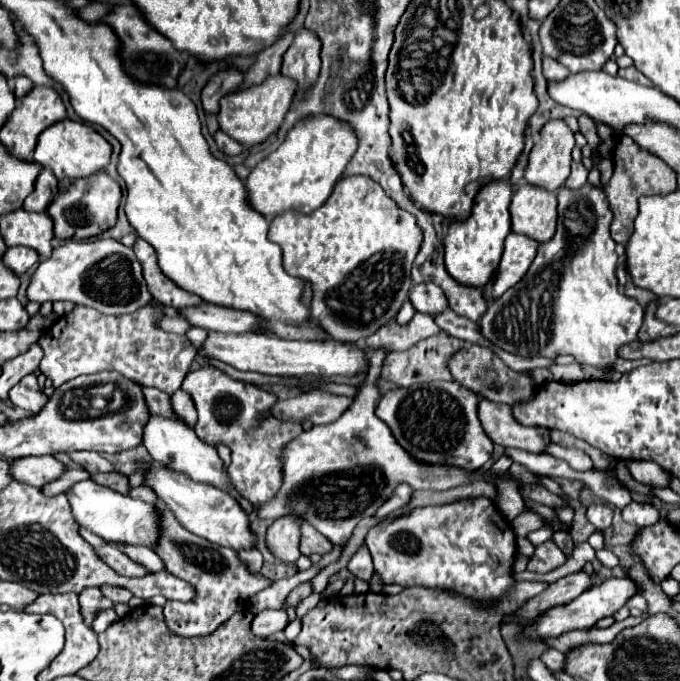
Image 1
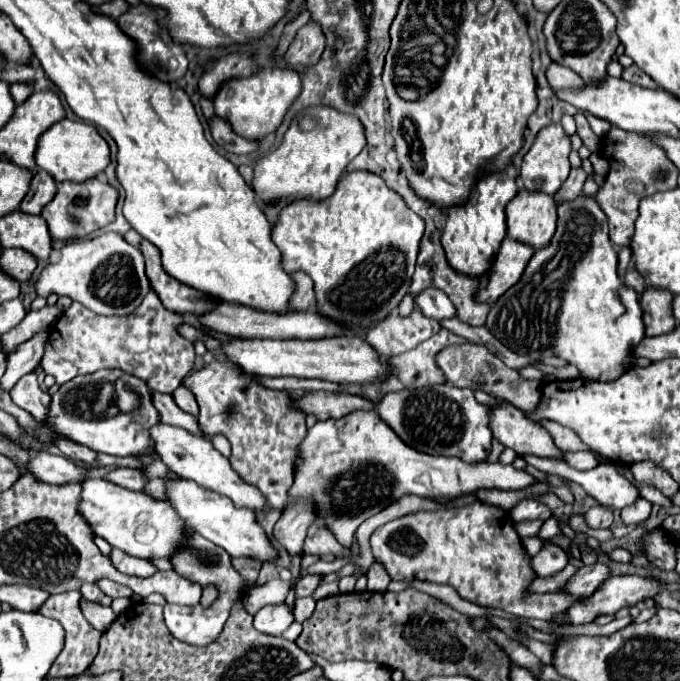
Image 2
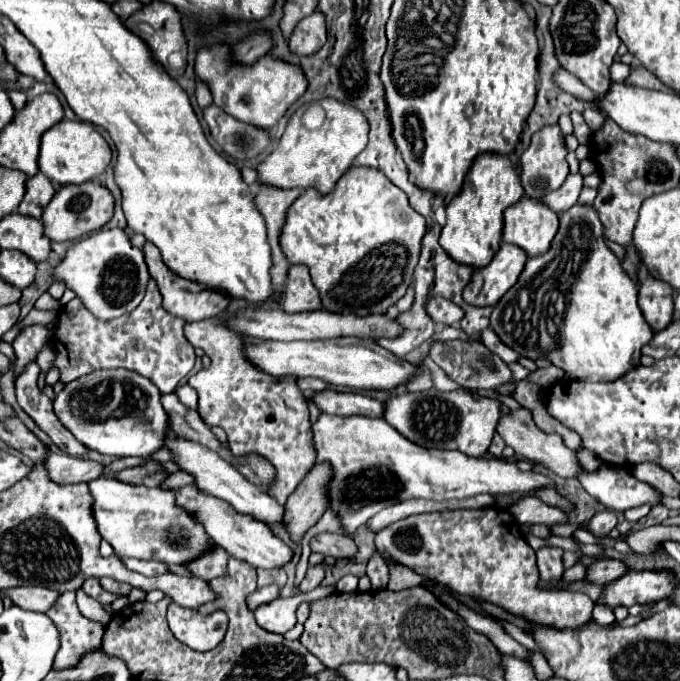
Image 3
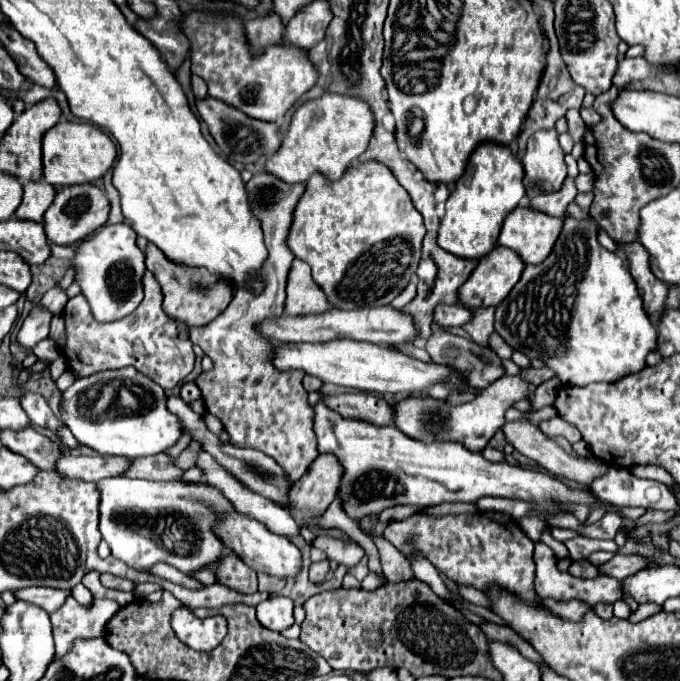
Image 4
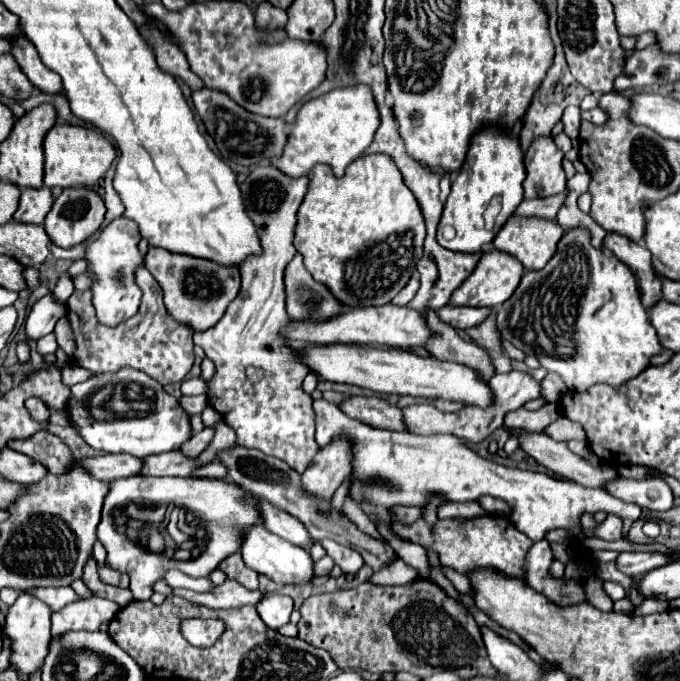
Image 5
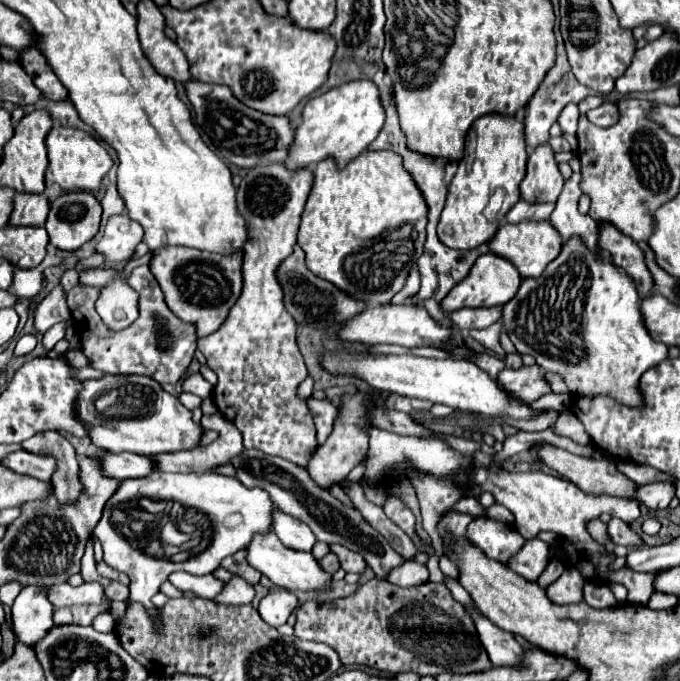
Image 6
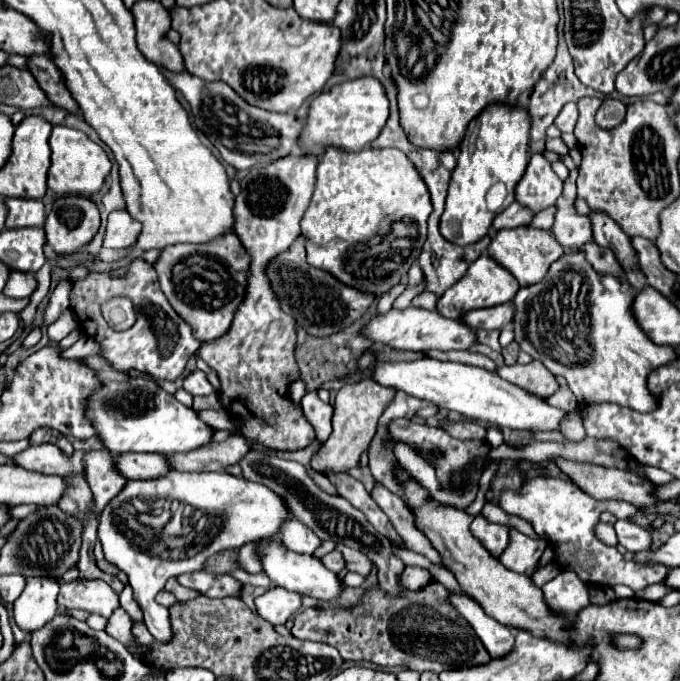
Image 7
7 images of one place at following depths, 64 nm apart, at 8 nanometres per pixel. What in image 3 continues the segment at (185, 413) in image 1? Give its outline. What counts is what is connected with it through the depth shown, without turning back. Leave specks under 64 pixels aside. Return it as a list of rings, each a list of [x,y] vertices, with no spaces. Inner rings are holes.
[[[188,384],[180,386],[180,388],[176,390],[176,396],[182,400],[184,406],[188,406],[188,408],[192,408],[192,410],[198,408],[198,394],[196,394],[196,390],[190,388]]]

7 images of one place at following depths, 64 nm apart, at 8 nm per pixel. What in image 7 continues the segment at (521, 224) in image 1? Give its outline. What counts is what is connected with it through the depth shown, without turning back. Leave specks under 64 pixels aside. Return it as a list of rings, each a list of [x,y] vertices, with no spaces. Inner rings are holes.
[[[518,226],[518,228],[498,230],[488,246],[488,254],[496,258],[496,262],[502,264],[506,270],[510,270],[520,282],[520,286],[524,286],[524,284],[534,284],[536,280],[542,280],[550,264],[564,254],[564,248],[560,246],[560,242],[556,242],[550,230],[540,230],[534,226]]]

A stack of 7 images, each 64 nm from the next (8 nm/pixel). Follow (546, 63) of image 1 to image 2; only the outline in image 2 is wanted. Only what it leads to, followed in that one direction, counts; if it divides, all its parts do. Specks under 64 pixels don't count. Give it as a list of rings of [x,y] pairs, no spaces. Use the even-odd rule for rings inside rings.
[[[552,62],[548,68],[546,68],[546,78],[548,78],[548,84],[554,88],[554,90],[562,90],[562,88],[582,88],[584,86],[584,80],[580,76],[576,76],[570,68],[564,68],[556,62]]]

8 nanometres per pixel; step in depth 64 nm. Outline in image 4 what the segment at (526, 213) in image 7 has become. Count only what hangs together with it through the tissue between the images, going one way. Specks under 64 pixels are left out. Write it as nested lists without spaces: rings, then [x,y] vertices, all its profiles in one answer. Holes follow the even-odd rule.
[[[568,176],[558,192],[550,192],[550,194],[536,196],[536,198],[532,198],[528,202],[528,206],[536,208],[536,210],[542,210],[542,212],[548,212],[550,216],[564,216],[568,204],[574,202],[576,194],[578,194],[578,190],[576,190],[574,178]]]

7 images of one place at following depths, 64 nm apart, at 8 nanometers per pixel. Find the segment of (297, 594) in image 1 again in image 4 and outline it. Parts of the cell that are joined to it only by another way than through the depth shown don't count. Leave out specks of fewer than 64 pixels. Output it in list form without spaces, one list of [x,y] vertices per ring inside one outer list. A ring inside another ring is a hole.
[[[322,560],[322,562],[316,562],[310,566],[310,582],[312,584],[322,584],[326,580],[326,574],[328,574],[330,566],[328,566],[328,560]]]

